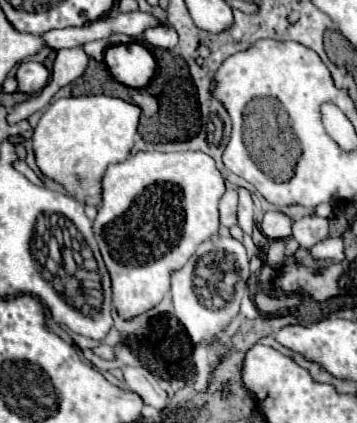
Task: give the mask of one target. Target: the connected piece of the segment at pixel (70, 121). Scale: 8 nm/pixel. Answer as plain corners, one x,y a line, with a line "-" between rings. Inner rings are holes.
104,94
78,96
78,98
70,96
70,98
54,100
52,106
42,114
38,126
34,128
32,140
34,140
38,168
48,178
66,186
66,190
72,192
82,204
90,202
94,206
100,206
100,178
102,178
104,170
108,168
108,164
124,162
128,158
128,154
134,146
134,136
138,132
140,114
142,114
140,106

